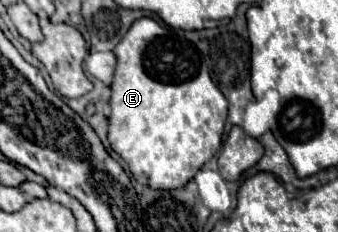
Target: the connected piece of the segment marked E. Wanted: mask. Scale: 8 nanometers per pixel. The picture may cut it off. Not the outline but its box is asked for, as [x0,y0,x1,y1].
[109,17,229,189]

